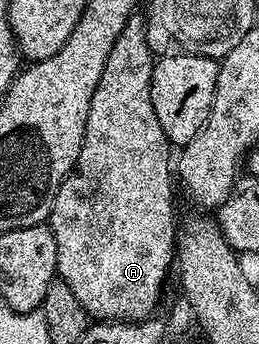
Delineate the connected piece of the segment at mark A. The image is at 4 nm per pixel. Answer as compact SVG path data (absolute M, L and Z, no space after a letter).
M133 16L126 28L122 28L122 36L114 40L114 48L110 48L110 56L106 56L106 68L102 68L102 76L98 80L98 88L94 88L94 100L90 100L90 116L86 116L86 132L82 140L82 148L78 152L78 160L72 167L62 185L56 189L54 204L50 215L52 235L58 248L56 272L59 281L70 284L78 304L86 308L89 319L102 322L143 322L144 319L153 317L157 313L156 305L164 294L164 281L168 278L168 269L174 266L174 251L178 237L178 218L176 210L172 207L172 182L174 186L174 166L168 162L170 143L166 132L162 132L162 124L158 124L158 116L154 113L154 104L150 100L150 84L152 83L152 67L154 55L148 46L146 32L144 31L145 19Z

